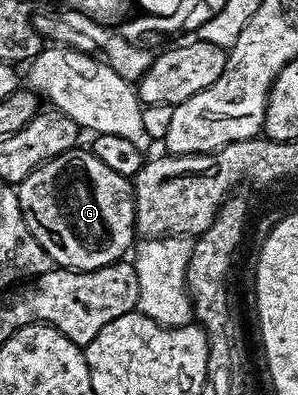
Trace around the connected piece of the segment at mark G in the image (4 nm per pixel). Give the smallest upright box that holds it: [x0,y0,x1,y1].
[16,149,137,271]

